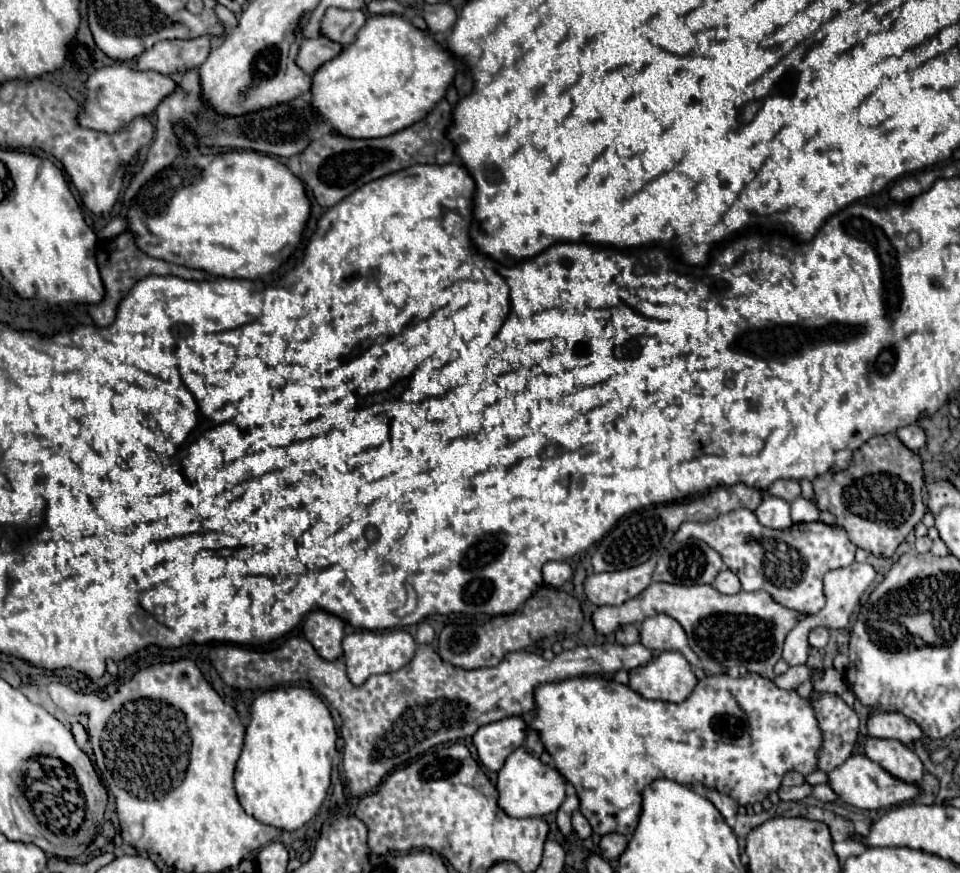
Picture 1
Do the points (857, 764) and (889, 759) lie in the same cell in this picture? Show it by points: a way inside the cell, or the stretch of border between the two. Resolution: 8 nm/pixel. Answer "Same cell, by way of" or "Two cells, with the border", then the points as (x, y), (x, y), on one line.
Two cells, with the border (862, 752), (870, 761), (878, 763), (880, 767), (889, 771), (894, 777), (899, 777), (902, 781), (907, 781), (908, 783), (921, 784)

